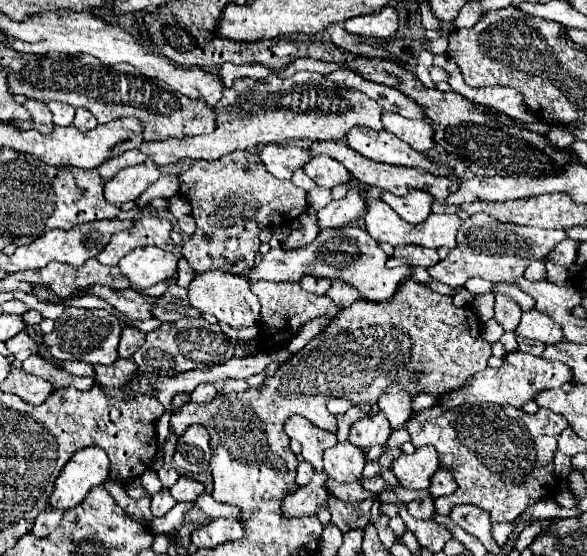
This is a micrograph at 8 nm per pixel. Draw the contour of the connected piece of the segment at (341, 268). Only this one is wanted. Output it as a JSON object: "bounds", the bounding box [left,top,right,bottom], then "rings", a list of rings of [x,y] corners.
{"bounds":[249,226,411,302],"rings":[[[345,226],[319,232],[319,236],[307,244],[305,248],[299,248],[299,252],[279,252],[279,250],[269,250],[261,262],[251,268],[249,282],[259,282],[259,280],[269,280],[269,282],[281,282],[281,280],[301,280],[303,274],[313,274],[321,278],[339,278],[343,282],[349,282],[355,286],[363,298],[373,300],[373,302],[383,302],[391,298],[401,282],[401,278],[411,274],[409,266],[399,266],[397,270],[389,270],[385,266],[385,252],[379,248],[379,244],[359,228]]]}

